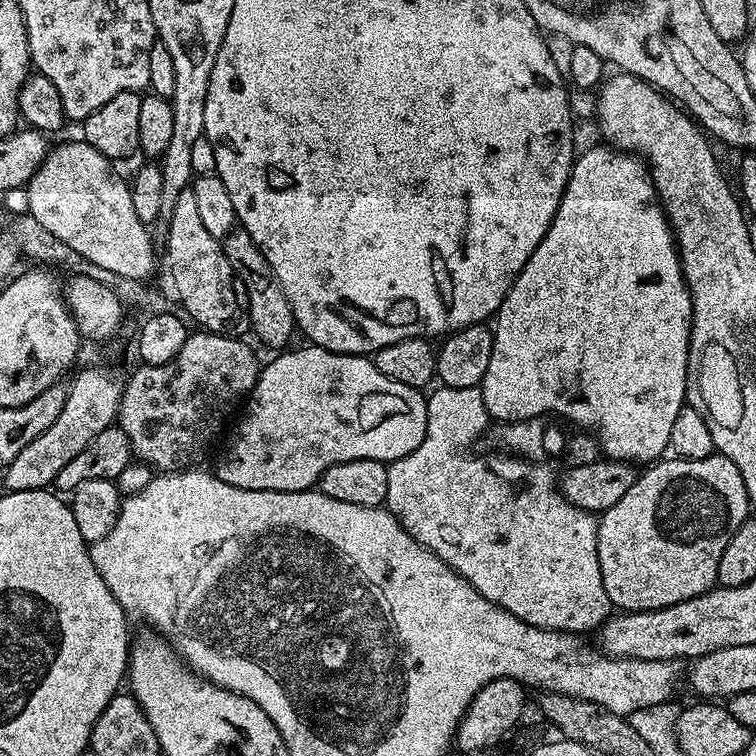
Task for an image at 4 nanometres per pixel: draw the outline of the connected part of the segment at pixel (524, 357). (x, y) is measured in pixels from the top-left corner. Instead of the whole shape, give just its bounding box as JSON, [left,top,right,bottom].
[482,146,692,466]

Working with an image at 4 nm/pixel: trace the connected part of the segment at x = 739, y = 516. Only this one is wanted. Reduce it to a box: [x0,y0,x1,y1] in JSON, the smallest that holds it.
[596,454,750,612]

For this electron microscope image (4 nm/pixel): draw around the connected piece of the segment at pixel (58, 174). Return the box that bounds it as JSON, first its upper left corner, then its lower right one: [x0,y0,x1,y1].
[26,138,156,281]

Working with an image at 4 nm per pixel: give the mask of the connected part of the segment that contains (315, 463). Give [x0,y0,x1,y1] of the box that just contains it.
[214,346,428,492]

